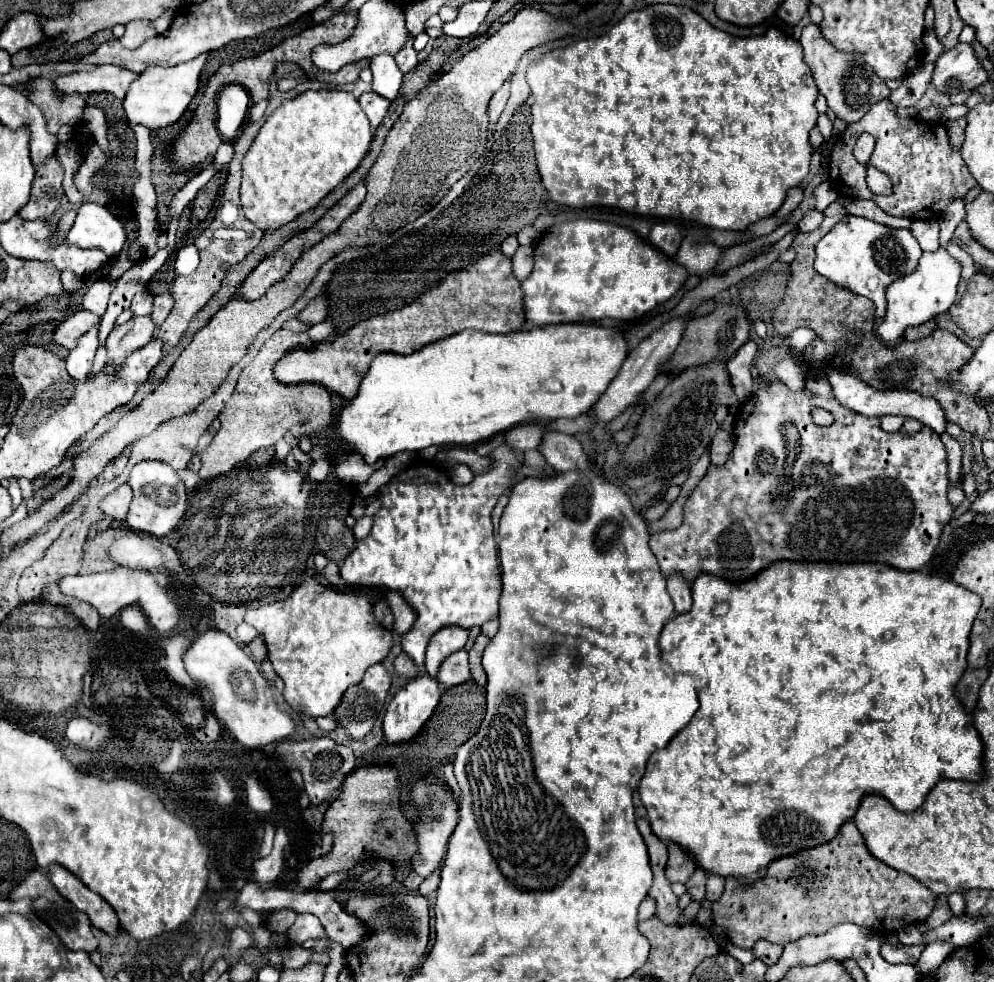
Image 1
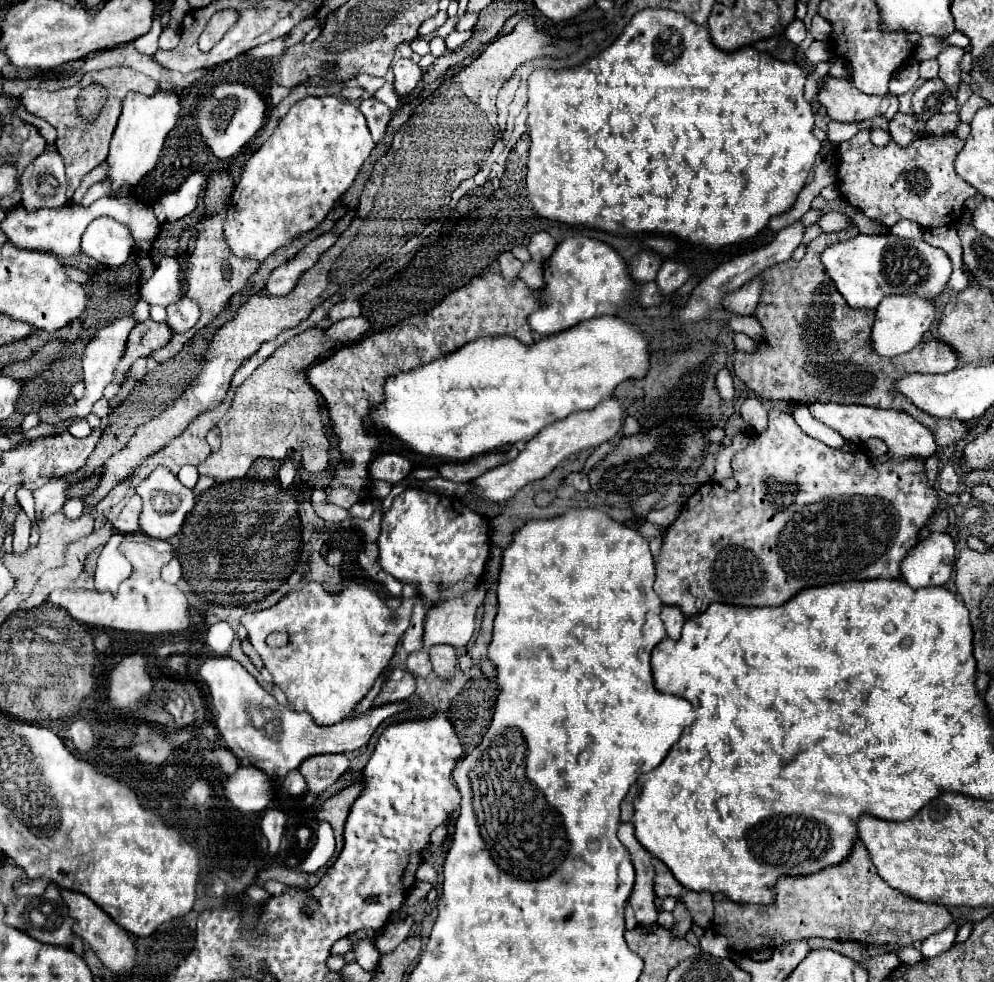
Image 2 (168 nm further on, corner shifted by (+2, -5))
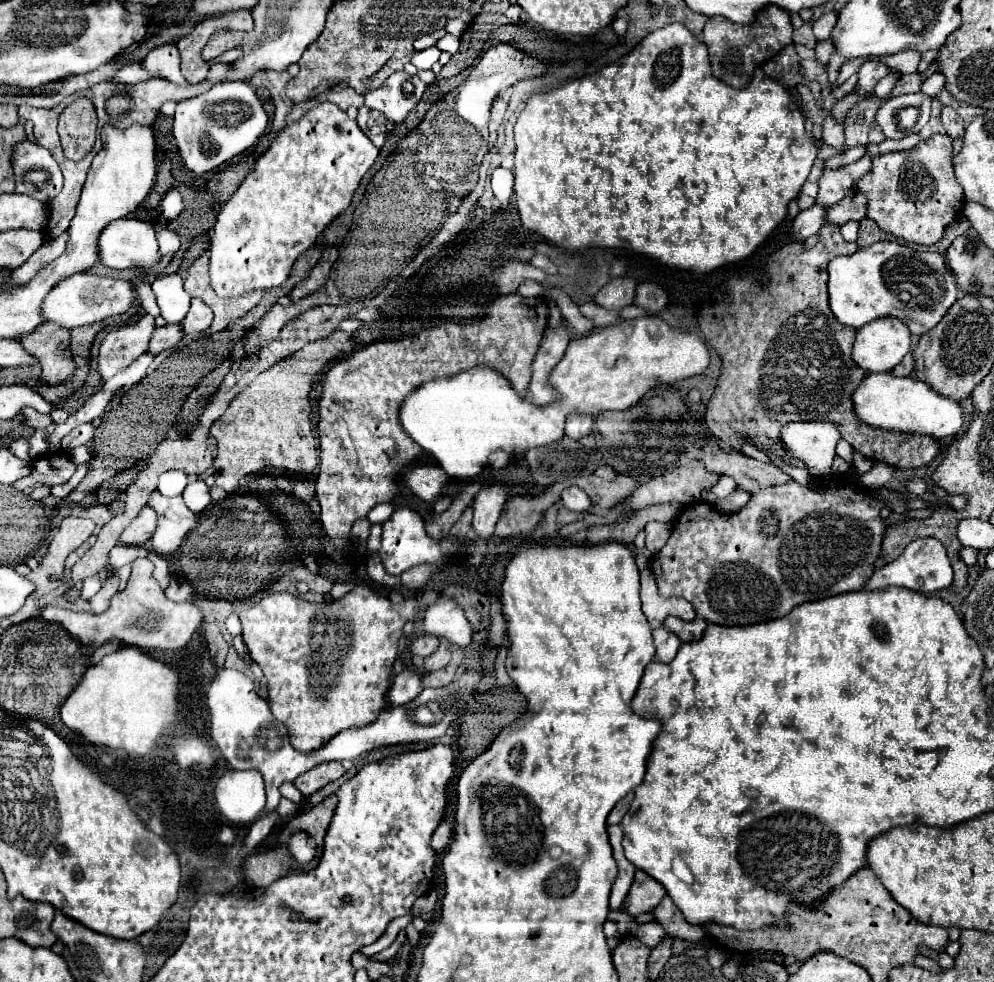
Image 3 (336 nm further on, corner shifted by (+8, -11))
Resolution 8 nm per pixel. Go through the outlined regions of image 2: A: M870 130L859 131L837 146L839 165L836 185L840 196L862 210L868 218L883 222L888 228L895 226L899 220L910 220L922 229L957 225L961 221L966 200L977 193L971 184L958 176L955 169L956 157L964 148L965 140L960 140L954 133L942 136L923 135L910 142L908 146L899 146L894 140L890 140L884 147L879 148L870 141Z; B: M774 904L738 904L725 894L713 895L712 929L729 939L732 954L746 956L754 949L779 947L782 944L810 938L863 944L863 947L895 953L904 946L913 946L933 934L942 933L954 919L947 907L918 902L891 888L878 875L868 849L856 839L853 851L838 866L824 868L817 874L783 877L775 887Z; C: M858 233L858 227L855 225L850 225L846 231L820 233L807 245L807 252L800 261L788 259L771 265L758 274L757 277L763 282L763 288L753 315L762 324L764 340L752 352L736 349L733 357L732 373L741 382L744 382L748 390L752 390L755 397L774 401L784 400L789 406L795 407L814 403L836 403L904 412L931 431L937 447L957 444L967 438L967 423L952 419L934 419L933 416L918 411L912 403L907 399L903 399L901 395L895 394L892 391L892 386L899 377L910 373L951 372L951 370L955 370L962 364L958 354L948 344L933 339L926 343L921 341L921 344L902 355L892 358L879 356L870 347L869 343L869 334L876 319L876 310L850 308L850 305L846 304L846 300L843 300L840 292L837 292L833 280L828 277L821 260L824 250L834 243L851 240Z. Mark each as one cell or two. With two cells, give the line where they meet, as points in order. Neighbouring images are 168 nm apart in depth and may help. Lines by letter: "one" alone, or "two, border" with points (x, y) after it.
A: one
B: one
C: one

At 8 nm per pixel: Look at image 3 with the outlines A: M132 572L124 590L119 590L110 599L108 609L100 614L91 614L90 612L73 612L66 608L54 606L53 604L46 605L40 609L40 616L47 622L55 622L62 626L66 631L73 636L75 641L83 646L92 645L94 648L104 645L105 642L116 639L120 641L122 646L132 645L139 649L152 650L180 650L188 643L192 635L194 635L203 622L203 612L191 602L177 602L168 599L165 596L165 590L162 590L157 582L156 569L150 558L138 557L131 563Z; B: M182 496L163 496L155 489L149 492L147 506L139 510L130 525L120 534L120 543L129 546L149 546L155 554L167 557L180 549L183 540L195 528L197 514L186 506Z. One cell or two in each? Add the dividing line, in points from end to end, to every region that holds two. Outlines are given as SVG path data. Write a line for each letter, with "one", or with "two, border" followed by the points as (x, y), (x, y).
A: one
B: two, border (147, 504), (156, 515), (155, 527), (148, 539), (148, 545)

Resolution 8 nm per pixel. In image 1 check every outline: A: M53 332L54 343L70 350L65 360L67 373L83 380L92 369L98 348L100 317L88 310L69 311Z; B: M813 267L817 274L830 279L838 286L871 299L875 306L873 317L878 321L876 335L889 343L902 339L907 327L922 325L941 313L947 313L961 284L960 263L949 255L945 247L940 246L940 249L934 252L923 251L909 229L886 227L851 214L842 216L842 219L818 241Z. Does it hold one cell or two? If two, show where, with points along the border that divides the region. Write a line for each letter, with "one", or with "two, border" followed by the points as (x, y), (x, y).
A: two, border (98, 325), (92, 325), (69, 349)
B: two, border (923, 251), (915, 266), (907, 274), (893, 280), (885, 289), (885, 315), (878, 321)

